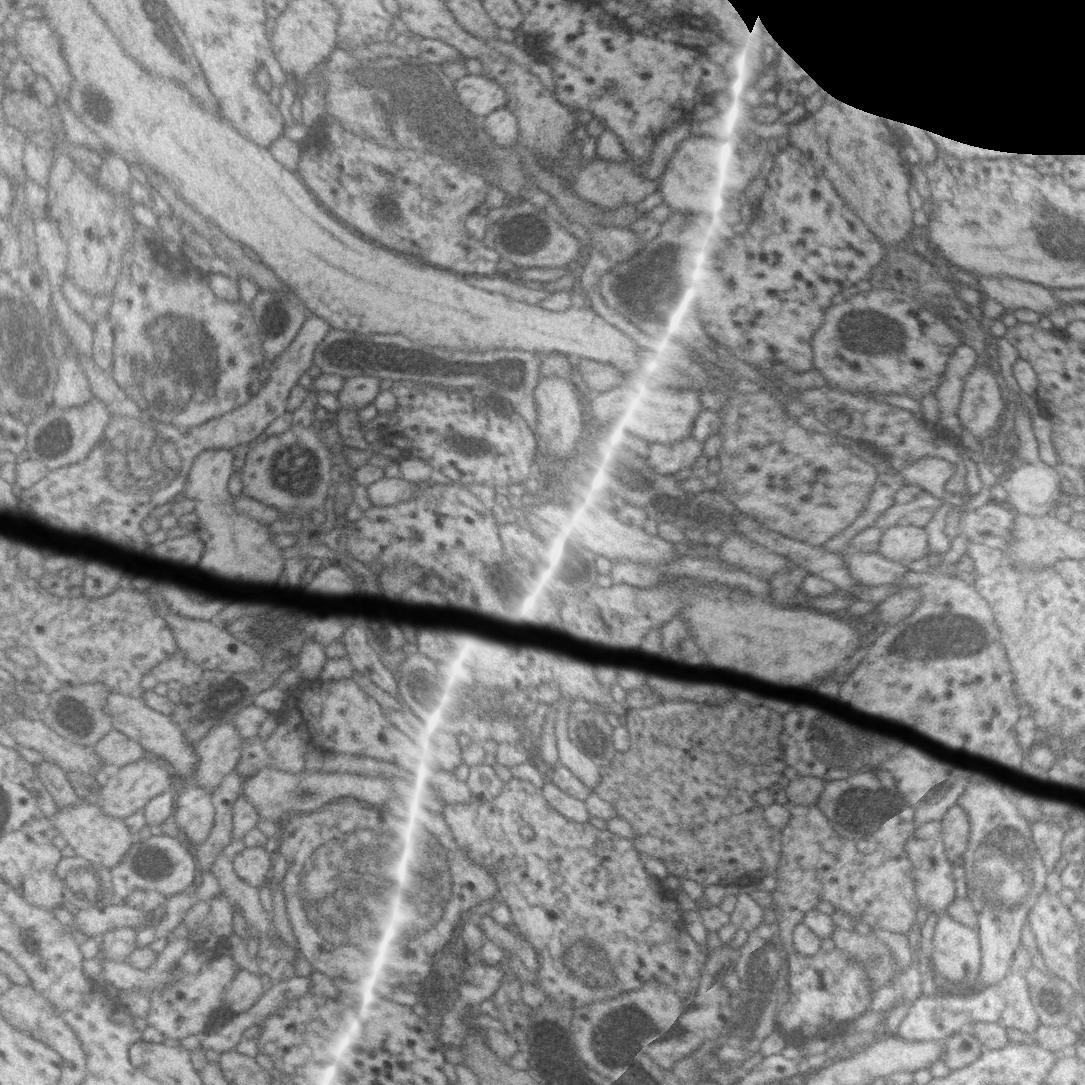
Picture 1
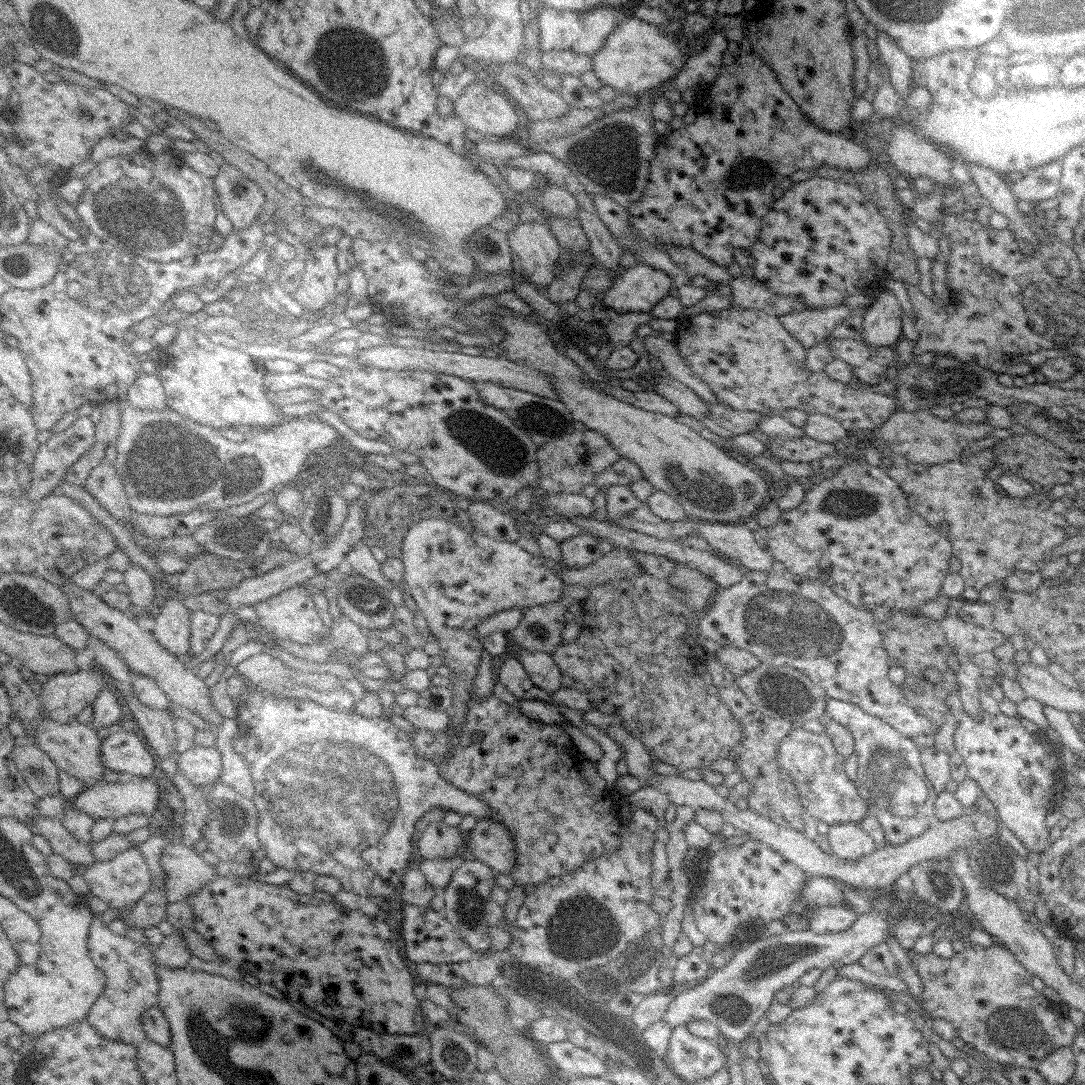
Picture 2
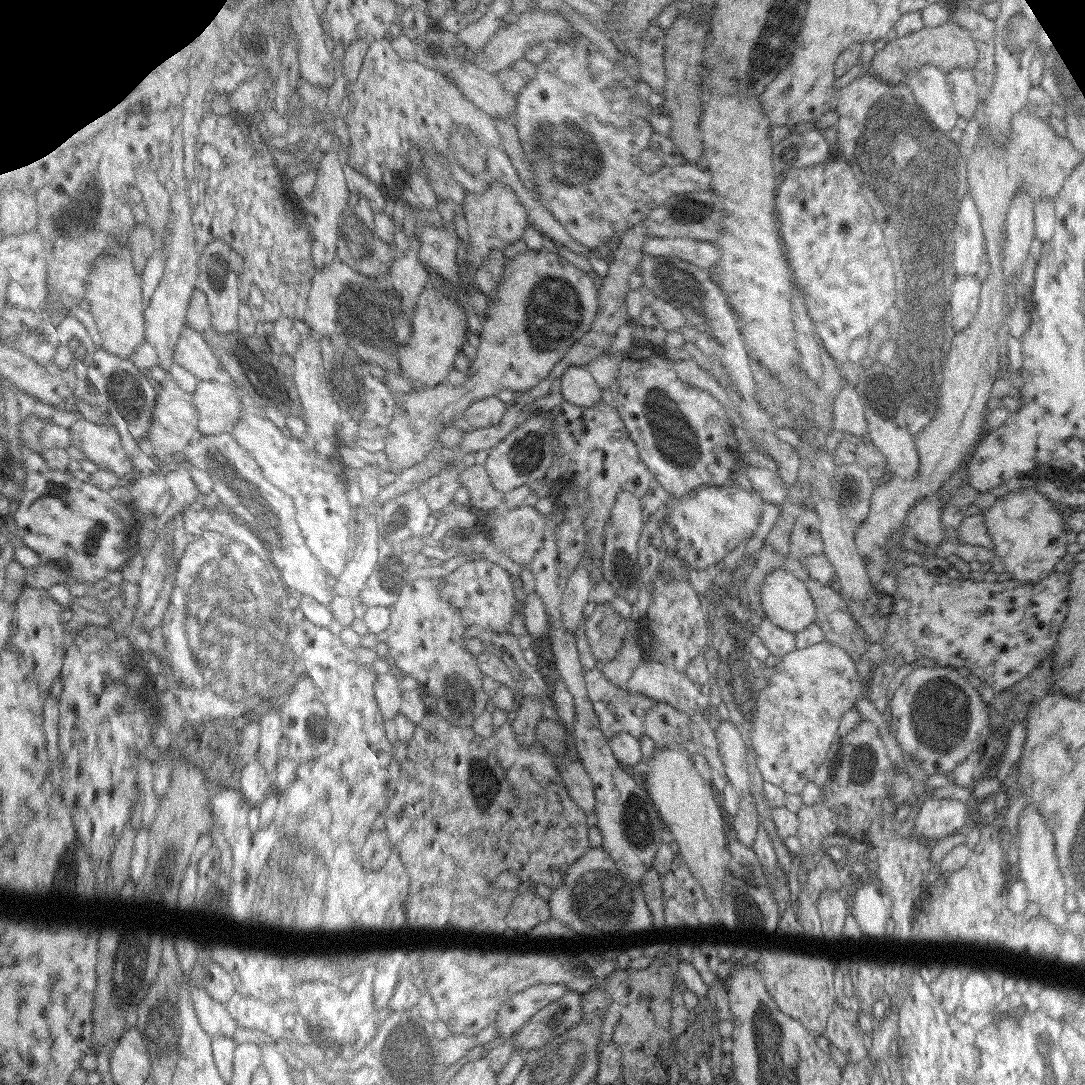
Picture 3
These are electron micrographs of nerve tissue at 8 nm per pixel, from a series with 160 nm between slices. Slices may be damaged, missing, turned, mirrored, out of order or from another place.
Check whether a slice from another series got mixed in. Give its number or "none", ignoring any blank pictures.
none

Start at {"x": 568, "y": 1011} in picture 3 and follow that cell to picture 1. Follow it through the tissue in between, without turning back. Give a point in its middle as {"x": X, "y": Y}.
{"x": 955, "y": 830}

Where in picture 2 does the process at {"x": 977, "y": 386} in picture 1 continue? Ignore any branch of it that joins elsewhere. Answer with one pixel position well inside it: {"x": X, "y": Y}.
{"x": 881, "y": 325}

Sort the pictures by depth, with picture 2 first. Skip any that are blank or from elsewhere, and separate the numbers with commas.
2, 1, 3

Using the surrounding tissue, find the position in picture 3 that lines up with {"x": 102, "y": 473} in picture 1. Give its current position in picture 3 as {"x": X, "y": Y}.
{"x": 435, "y": 106}

